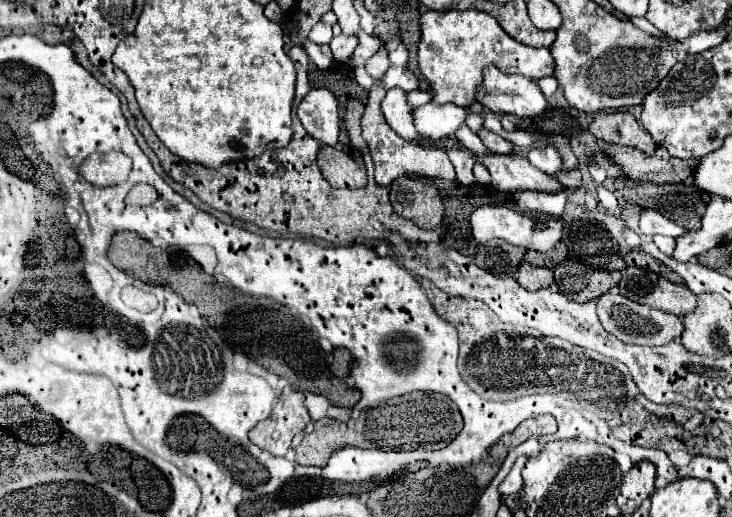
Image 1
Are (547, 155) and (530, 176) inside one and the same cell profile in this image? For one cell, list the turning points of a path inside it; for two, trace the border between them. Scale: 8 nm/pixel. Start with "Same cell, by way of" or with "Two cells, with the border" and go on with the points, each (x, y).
Two cells, with the border (527, 156), (531, 165), (540, 169), (543, 173), (553, 176)

